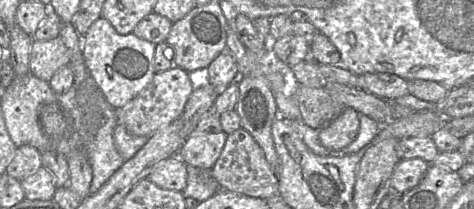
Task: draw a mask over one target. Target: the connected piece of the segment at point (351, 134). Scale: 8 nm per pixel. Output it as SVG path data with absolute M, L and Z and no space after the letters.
M344 108L336 119L319 130L321 144L331 152L340 152L346 148L358 135L359 115L352 108Z

